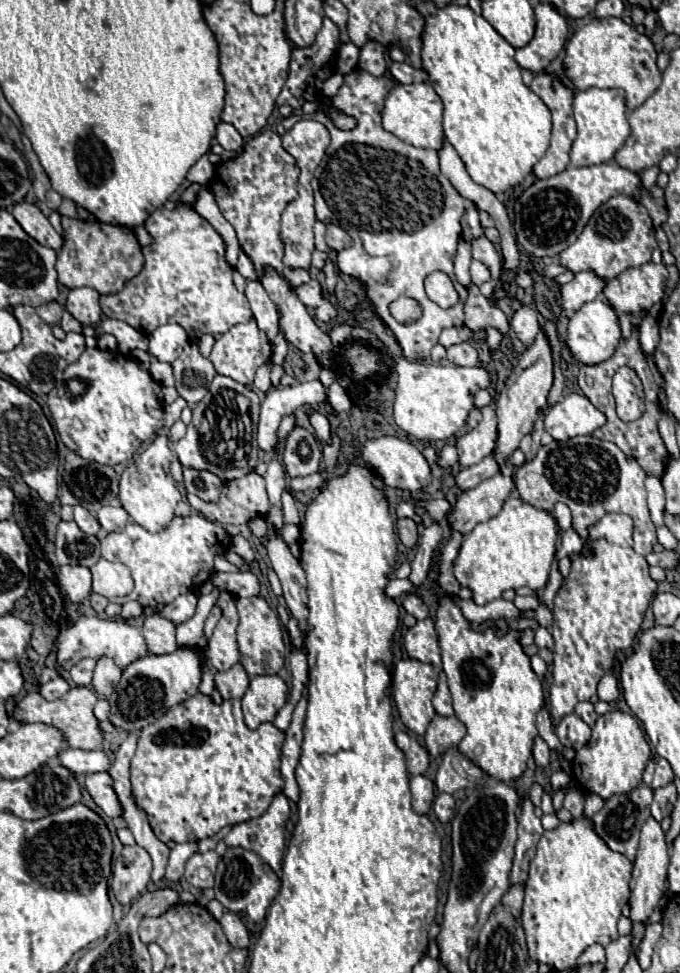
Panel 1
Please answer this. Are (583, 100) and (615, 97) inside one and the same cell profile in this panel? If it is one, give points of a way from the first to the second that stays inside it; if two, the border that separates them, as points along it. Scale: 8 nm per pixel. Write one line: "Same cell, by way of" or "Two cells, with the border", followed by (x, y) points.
Same cell, by way of (599, 94)

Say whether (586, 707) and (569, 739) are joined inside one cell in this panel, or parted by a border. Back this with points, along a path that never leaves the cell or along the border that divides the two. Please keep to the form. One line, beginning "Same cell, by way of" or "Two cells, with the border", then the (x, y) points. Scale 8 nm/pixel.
Two cells, with the border (574, 713), (577, 714), (577, 716), (579, 716), (579, 718), (581, 718), (586, 724), (588, 724), (590, 728), (592, 728)

